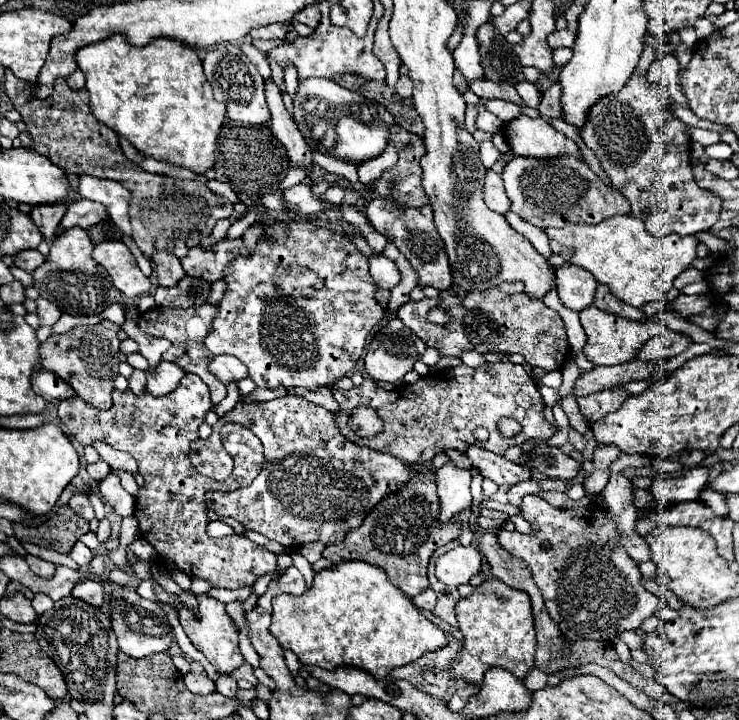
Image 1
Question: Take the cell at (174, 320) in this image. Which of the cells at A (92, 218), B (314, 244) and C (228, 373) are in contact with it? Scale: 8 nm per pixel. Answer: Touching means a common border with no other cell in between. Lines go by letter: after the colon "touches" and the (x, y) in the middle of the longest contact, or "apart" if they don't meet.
A: apart
B: touches (210, 332)
C: touches (215, 374)

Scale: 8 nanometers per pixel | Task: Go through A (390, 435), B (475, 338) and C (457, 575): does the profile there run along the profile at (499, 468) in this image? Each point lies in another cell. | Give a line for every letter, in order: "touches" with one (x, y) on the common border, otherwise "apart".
A: touches (483, 447)
B: apart
C: apart

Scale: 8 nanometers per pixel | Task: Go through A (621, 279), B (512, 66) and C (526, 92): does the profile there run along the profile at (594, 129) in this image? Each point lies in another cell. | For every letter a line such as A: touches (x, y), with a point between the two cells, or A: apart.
A: touches (655, 234)
B: apart
C: apart

